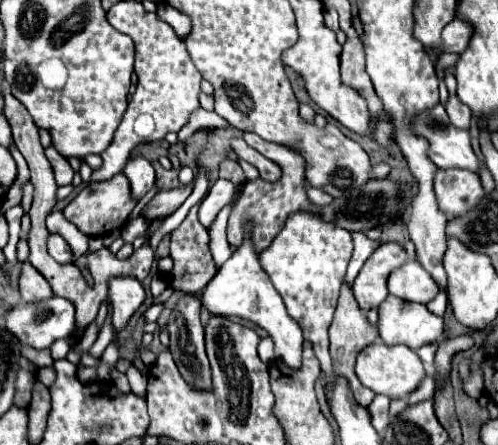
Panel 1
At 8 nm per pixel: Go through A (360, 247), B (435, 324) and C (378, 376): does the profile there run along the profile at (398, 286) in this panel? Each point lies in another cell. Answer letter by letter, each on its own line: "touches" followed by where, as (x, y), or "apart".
A: apart
B: touches (406, 300)
C: apart

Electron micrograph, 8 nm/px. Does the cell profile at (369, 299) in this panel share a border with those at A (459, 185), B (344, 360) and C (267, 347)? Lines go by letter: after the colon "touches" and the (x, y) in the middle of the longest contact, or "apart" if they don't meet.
A: apart
B: touches (356, 300)
C: apart

